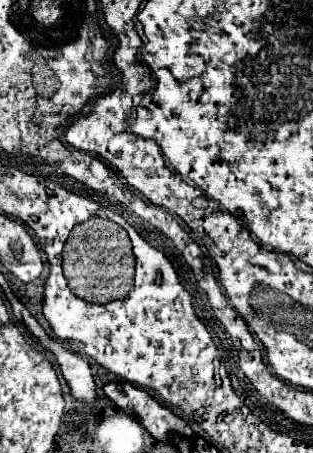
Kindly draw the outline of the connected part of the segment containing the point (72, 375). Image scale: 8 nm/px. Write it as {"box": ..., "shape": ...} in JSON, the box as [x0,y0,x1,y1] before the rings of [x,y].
{"box":[24,310,96,404],"shape":[[[24,310],[24,324],[38,338],[38,342],[56,356],[56,362],[60,364],[62,376],[66,378],[72,396],[80,402],[92,404],[96,400],[96,392],[94,392],[96,384],[94,384],[88,362],[84,358],[80,358],[78,354],[72,354],[66,348],[62,348],[58,342],[54,342],[28,310]]]}

